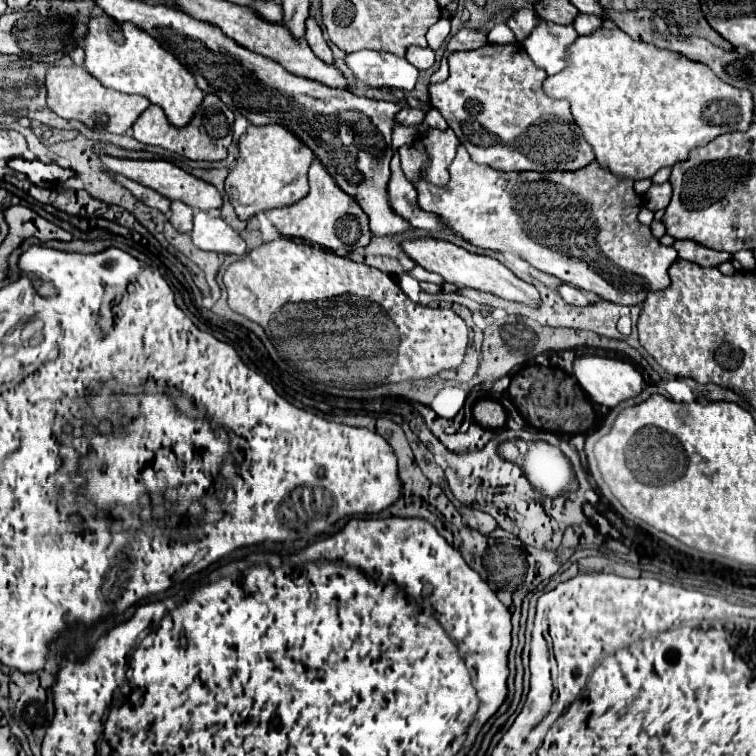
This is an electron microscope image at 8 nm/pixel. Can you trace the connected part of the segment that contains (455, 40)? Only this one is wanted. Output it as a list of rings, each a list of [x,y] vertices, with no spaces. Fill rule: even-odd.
[[[460,30],[458,34],[454,34],[448,42],[448,48],[446,48],[446,56],[450,52],[456,52],[456,50],[476,50],[476,48],[482,48],[486,44],[486,34],[480,32],[480,30]]]

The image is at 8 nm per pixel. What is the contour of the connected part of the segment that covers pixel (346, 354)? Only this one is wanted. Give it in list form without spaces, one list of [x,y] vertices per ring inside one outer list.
[[[272,240],[272,242],[264,242],[262,246],[250,250],[242,260],[236,260],[232,262],[226,272],[224,272],[224,286],[226,286],[226,292],[228,292],[228,306],[246,316],[246,318],[252,318],[252,322],[260,324],[264,328],[264,332],[268,334],[270,342],[274,344],[278,356],[282,360],[288,360],[288,362],[294,362],[294,370],[296,372],[302,372],[304,368],[304,378],[308,380],[314,380],[314,382],[322,382],[322,384],[328,384],[328,386],[336,386],[336,388],[366,388],[366,386],[376,386],[376,384],[390,384],[390,382],[402,382],[402,380],[420,380],[420,378],[430,378],[442,370],[448,370],[448,368],[456,368],[460,362],[462,362],[462,356],[464,356],[464,350],[468,346],[468,328],[464,324],[464,320],[460,316],[456,316],[452,310],[444,310],[444,308],[430,308],[430,306],[422,306],[422,304],[416,304],[412,302],[398,286],[398,282],[372,268],[372,266],[366,266],[362,262],[354,262],[350,258],[344,258],[344,256],[338,256],[334,252],[328,252],[328,250],[322,250],[318,246],[308,246],[308,244],[296,244],[292,240]]]

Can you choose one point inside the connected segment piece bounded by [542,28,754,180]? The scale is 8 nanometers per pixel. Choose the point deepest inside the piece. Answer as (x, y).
(641, 108)

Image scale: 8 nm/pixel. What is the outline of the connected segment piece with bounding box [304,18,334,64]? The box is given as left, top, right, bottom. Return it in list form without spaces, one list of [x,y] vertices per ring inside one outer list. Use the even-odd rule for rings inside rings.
[[[312,18],[306,20],[306,36],[304,36],[304,38],[306,38],[308,46],[312,48],[312,52],[314,52],[320,60],[324,60],[326,64],[334,64],[332,50],[328,48],[326,40],[322,38],[322,30],[320,30],[320,26],[318,26]]]

